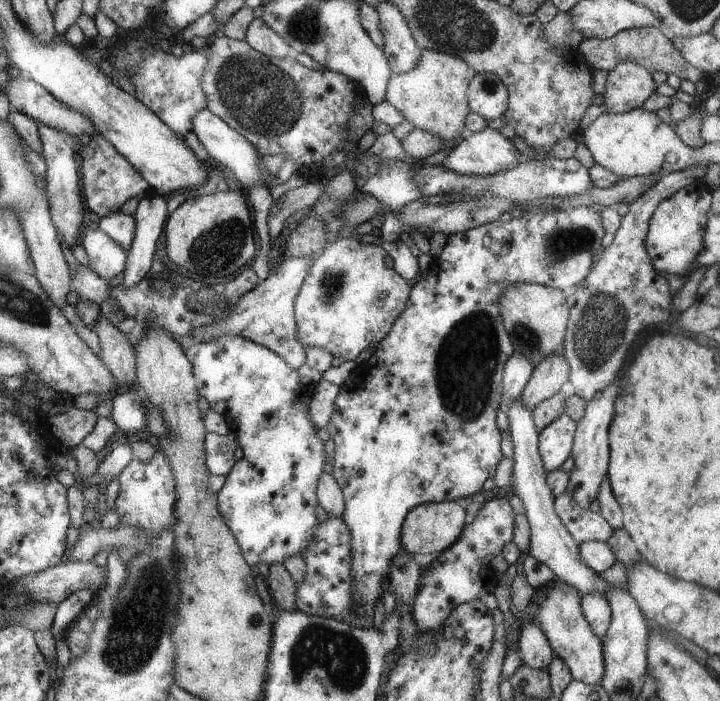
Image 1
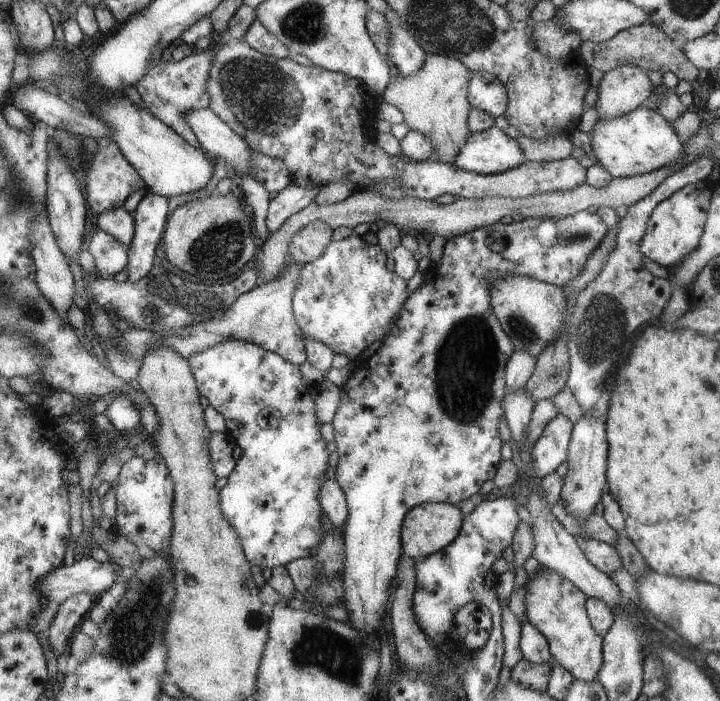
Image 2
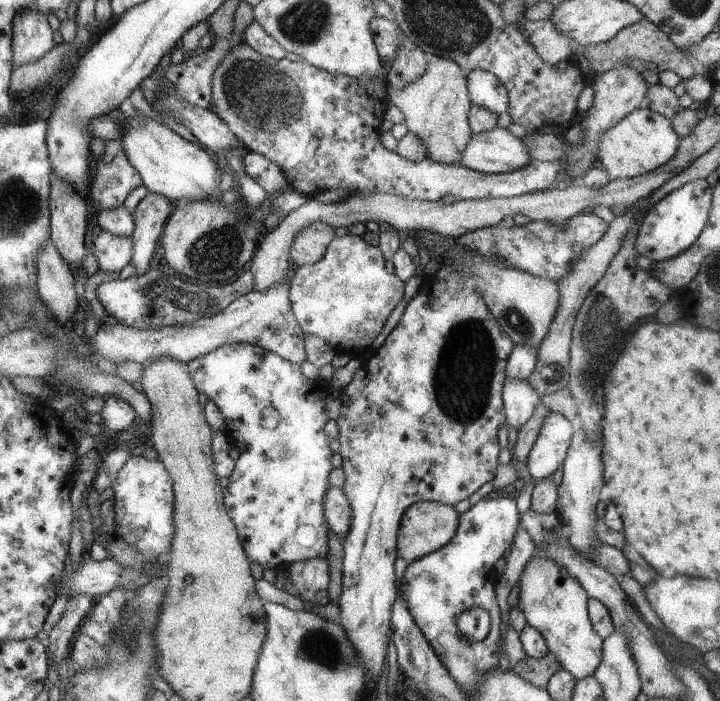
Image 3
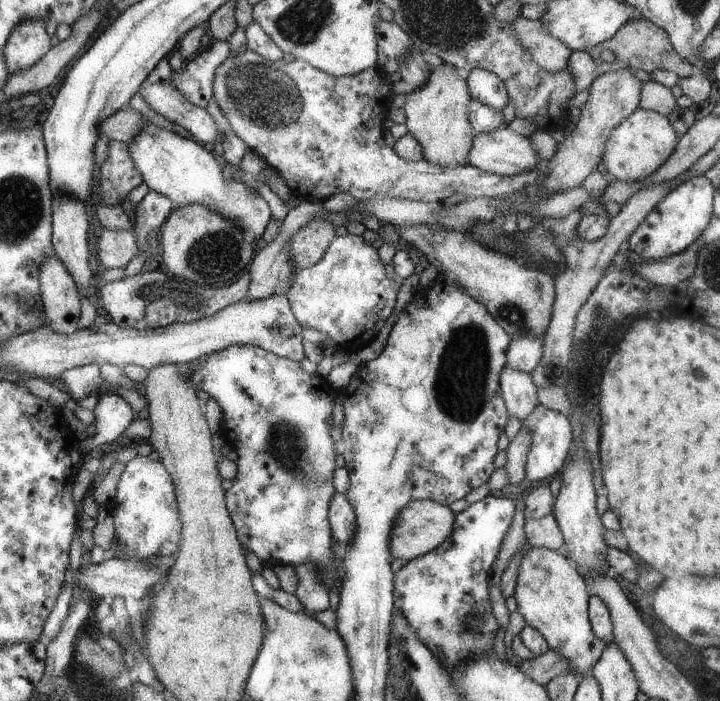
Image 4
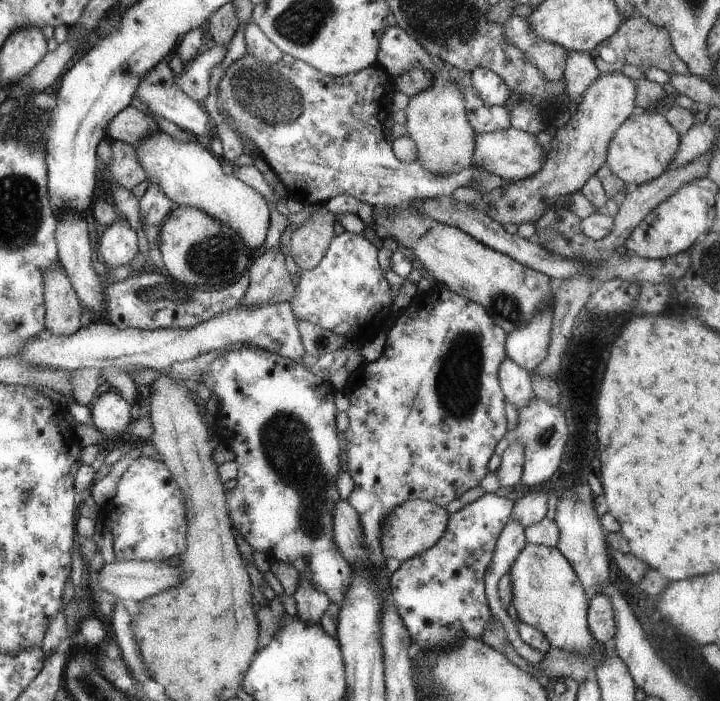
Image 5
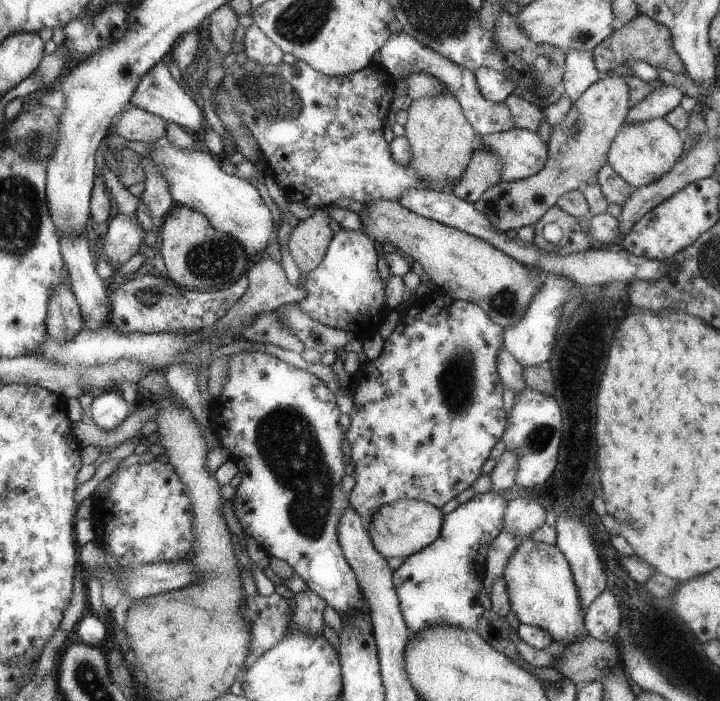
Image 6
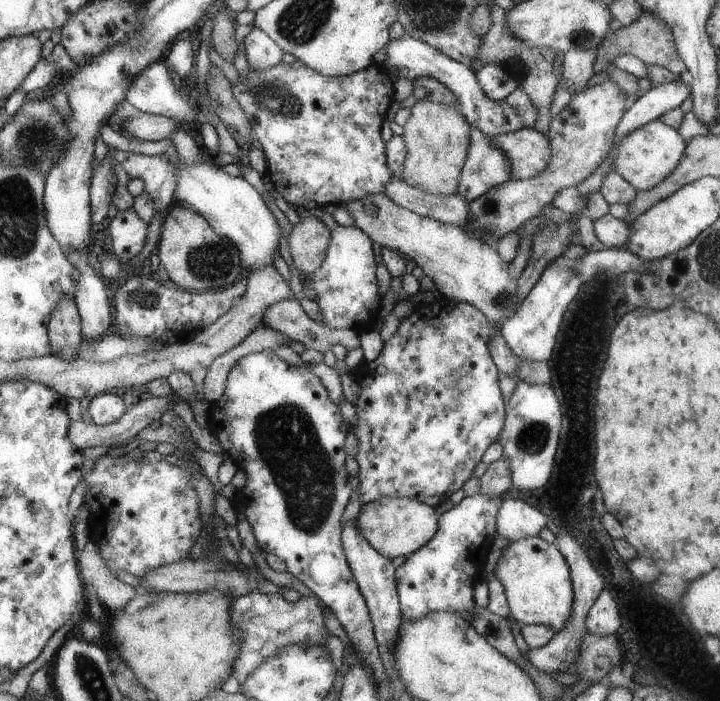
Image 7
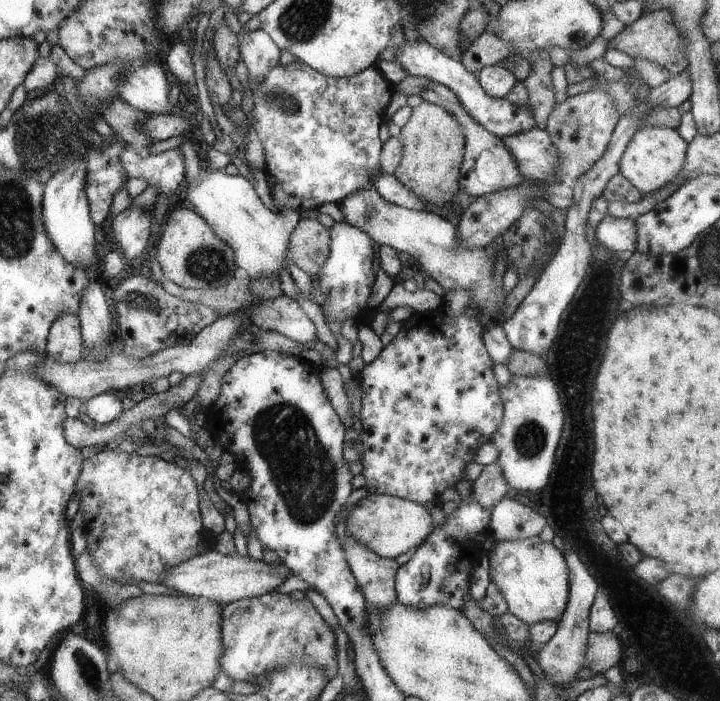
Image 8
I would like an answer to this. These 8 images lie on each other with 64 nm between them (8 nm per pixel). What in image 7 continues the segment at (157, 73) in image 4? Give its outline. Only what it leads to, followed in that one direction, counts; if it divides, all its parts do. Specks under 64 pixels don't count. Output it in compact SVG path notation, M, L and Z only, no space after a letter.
M153 62L149 64L145 70L137 74L134 82L126 89L125 104L131 110L142 111L143 113L152 113L153 115L162 115L174 119L177 124L182 122L184 127L199 117L194 114L194 108L185 97L181 97L180 93L174 87L174 82L170 78L171 71L164 62Z

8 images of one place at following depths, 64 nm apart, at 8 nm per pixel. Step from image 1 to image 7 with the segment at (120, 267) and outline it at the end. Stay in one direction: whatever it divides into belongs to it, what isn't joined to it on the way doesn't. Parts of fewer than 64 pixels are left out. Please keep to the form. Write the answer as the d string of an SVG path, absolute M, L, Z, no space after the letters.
M133 207L117 212L113 217L108 226L112 242L110 254L118 257L126 266L145 249L149 224L140 218Z

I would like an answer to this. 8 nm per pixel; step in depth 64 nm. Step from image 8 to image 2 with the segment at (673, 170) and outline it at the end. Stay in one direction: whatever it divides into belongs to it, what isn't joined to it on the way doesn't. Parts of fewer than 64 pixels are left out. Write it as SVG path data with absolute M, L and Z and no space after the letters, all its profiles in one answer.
M634 109L628 115L598 121L589 133L594 156L614 177L643 175L678 162L682 156L682 144L672 123L656 110Z

